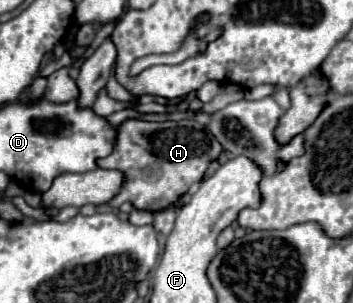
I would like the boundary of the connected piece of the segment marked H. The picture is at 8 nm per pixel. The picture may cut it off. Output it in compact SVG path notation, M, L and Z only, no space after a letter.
M126 119L116 129L114 149L108 157L98 159L98 167L116 169L124 173L122 189L108 201L118 209L124 201L130 201L140 211L162 211L172 207L190 185L200 181L210 161L216 161L222 147L208 131L208 127L182 119L182 121L142 121Z

